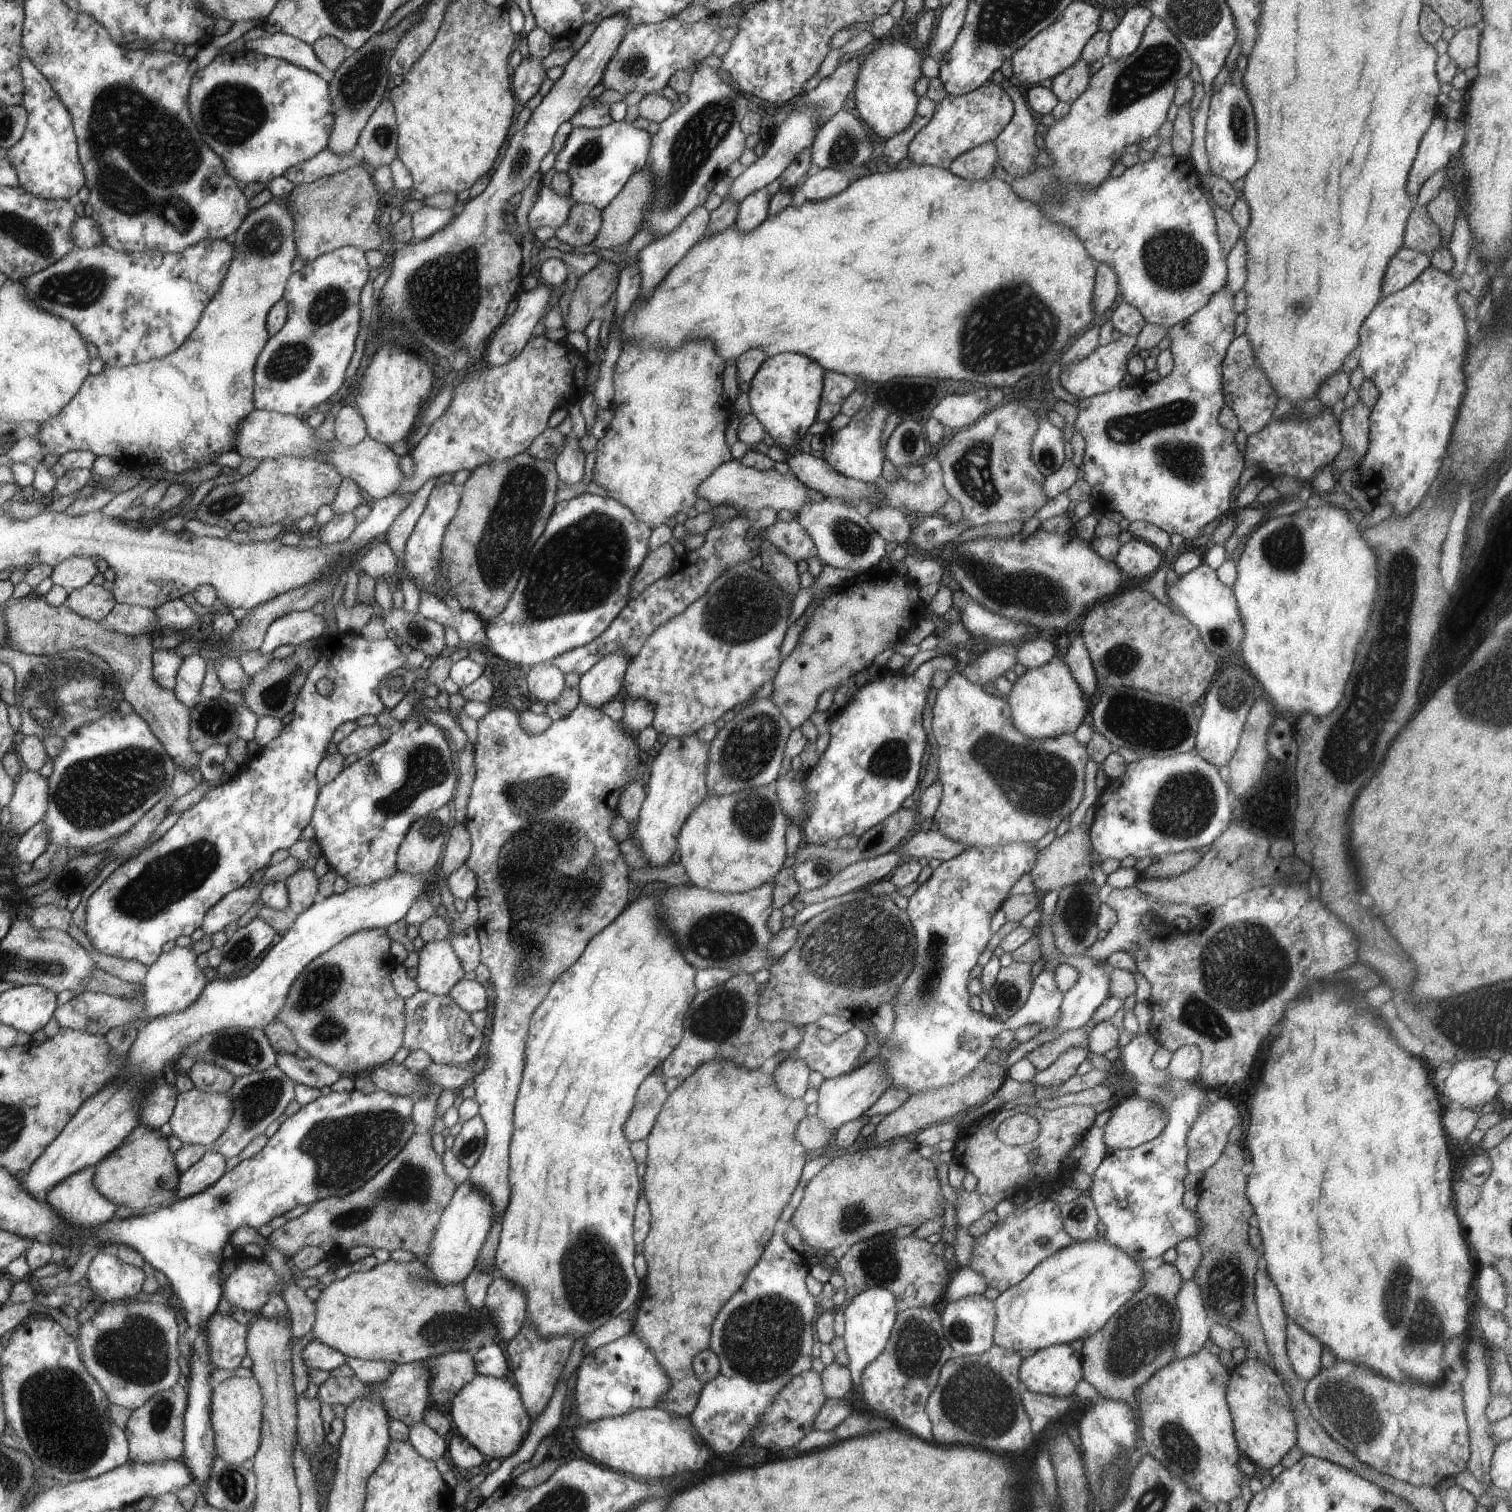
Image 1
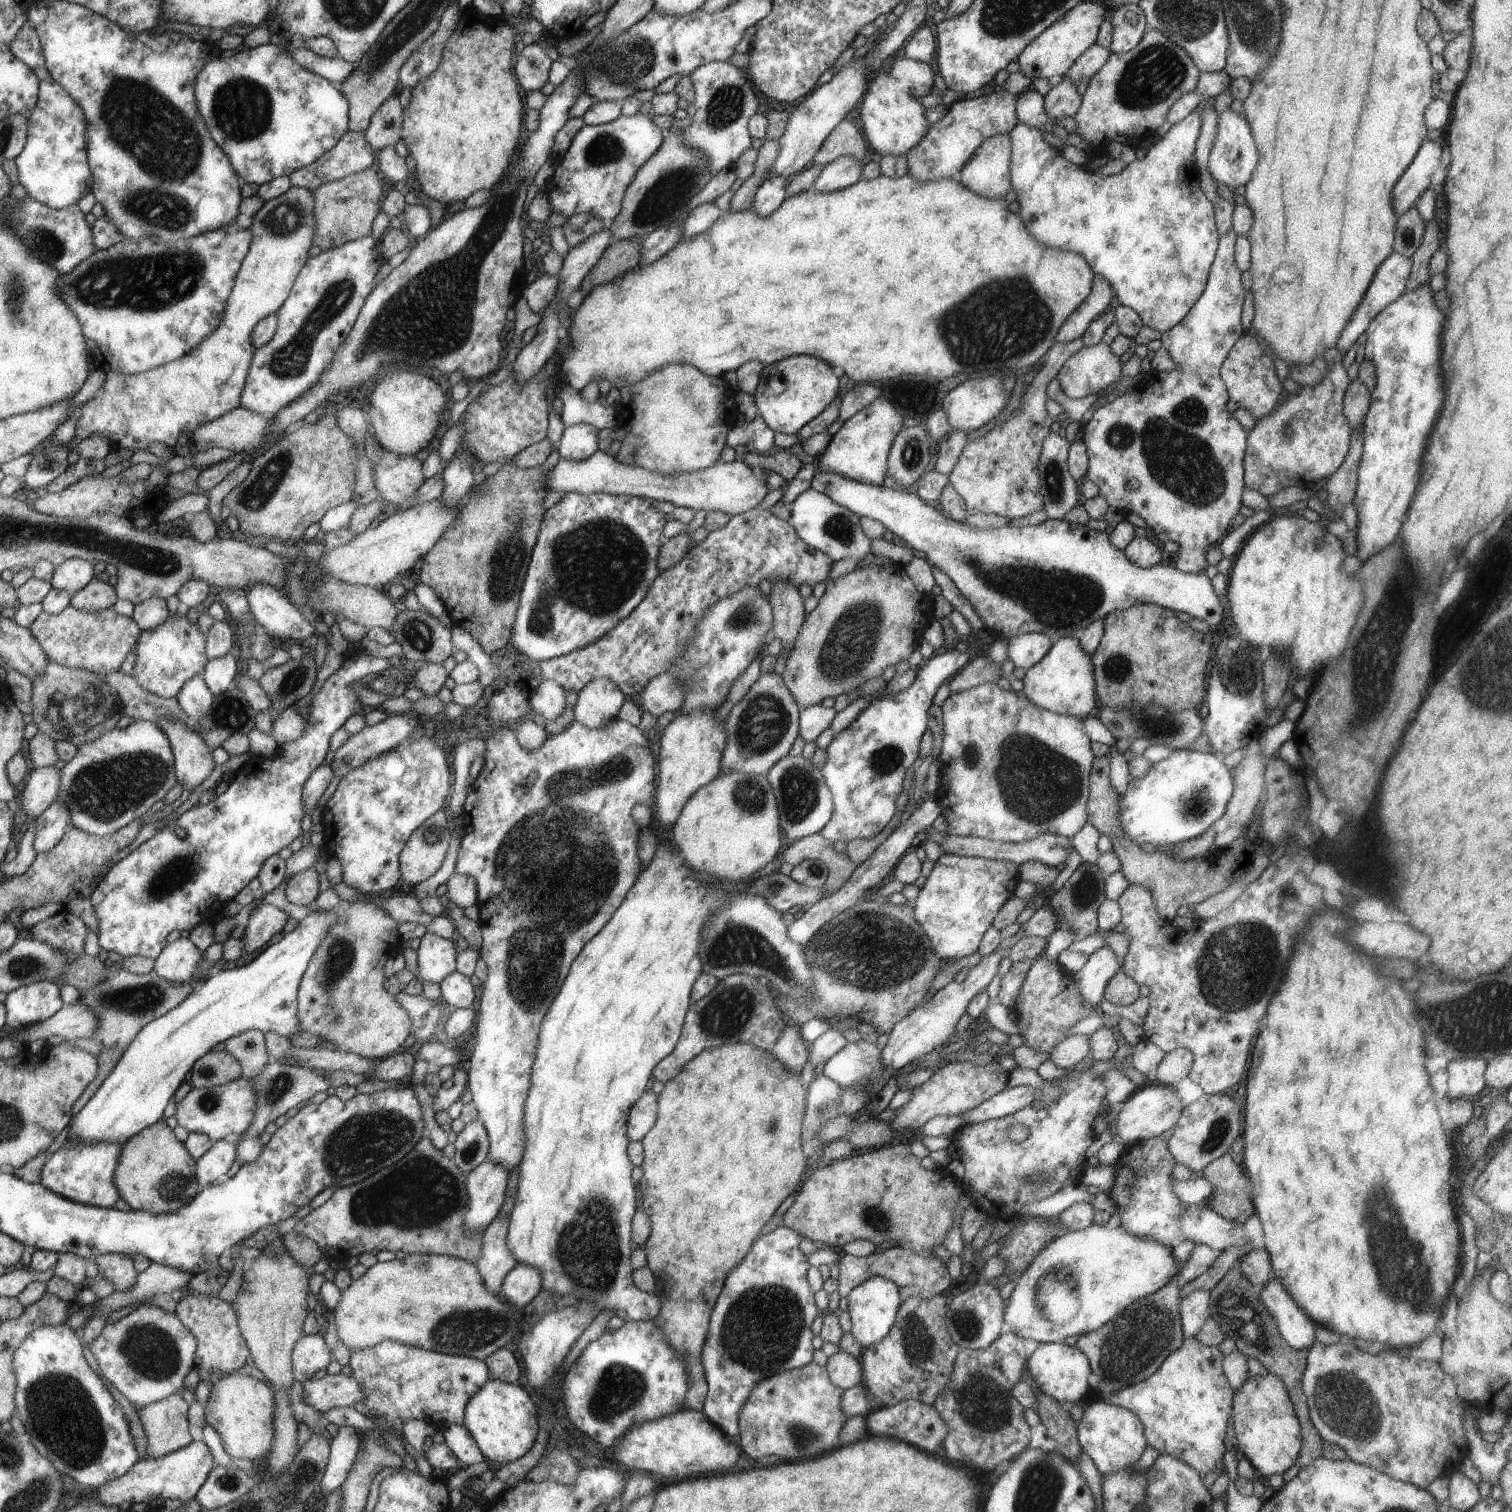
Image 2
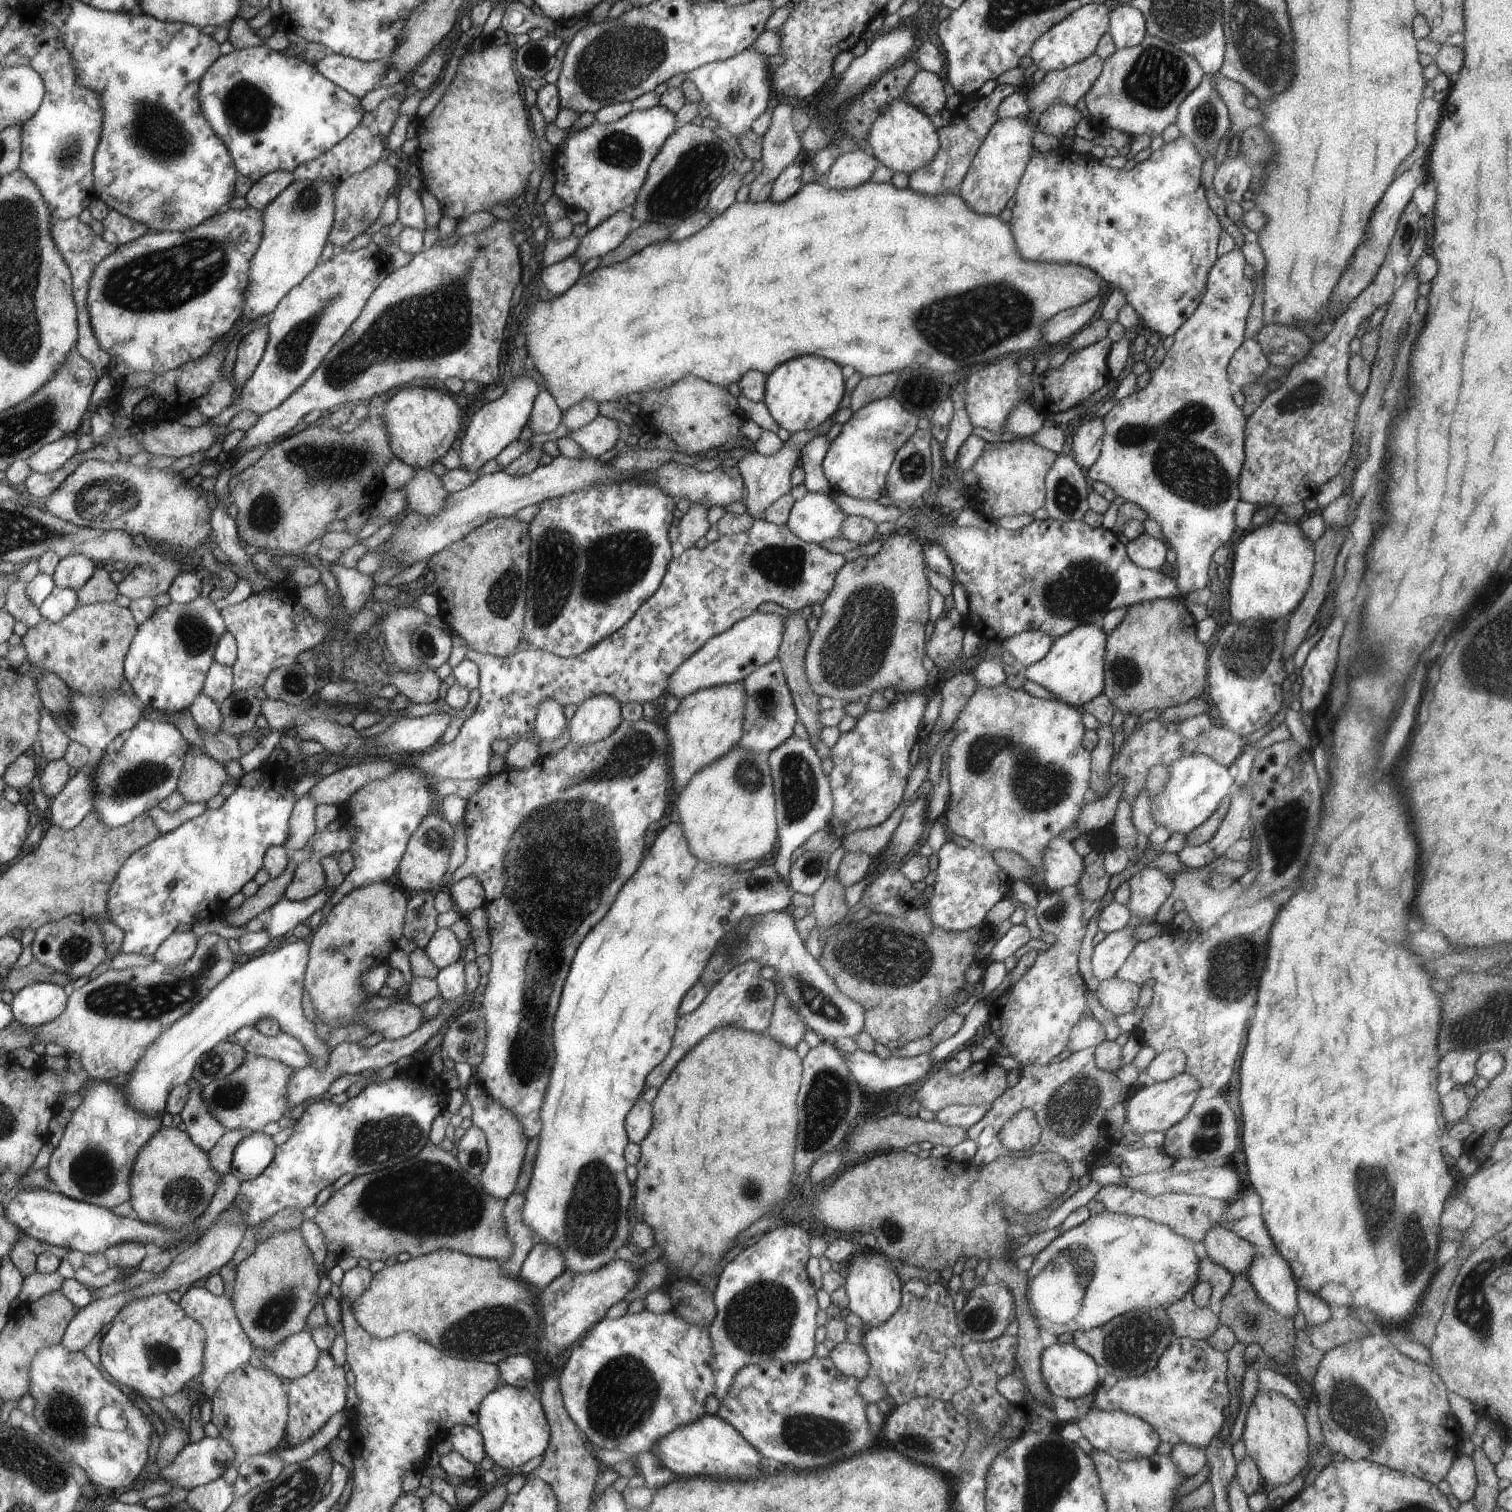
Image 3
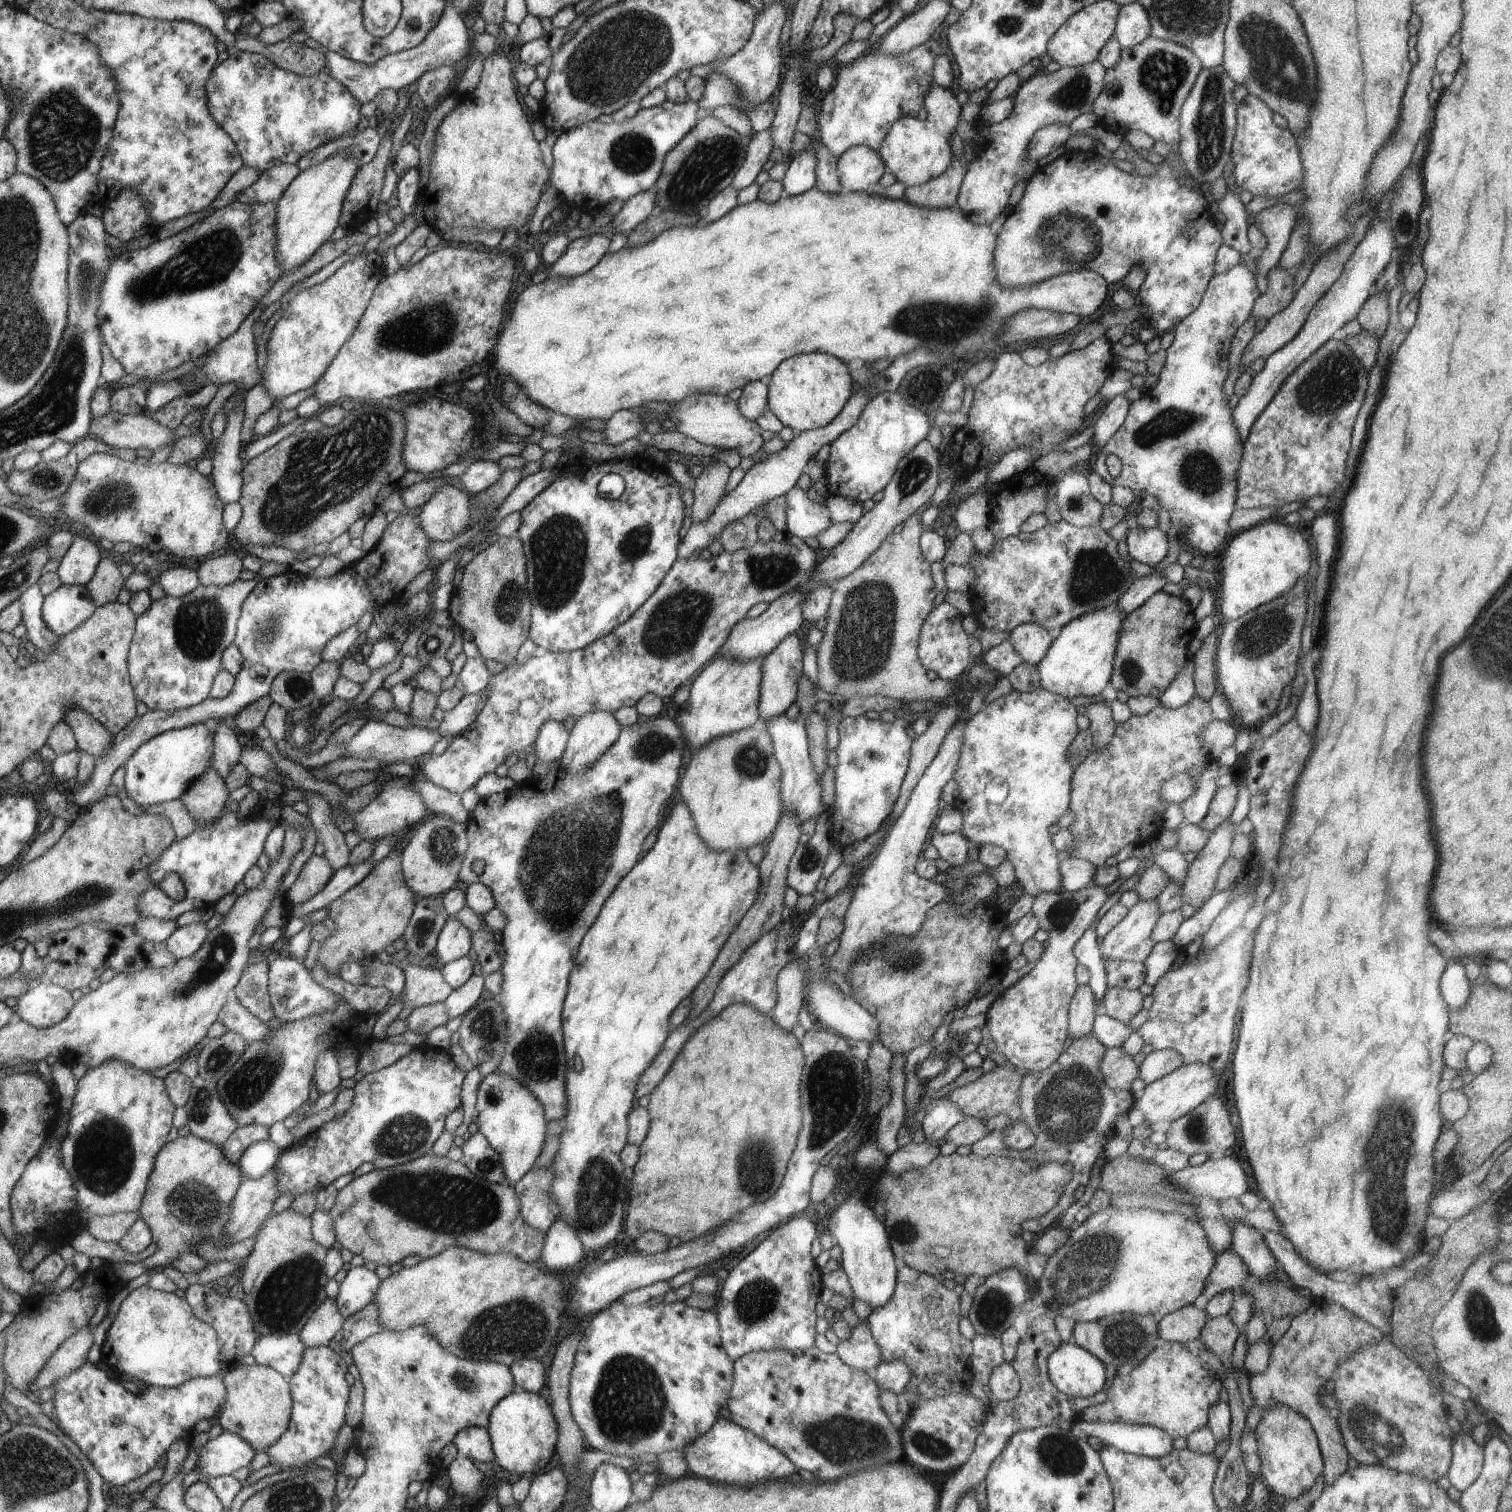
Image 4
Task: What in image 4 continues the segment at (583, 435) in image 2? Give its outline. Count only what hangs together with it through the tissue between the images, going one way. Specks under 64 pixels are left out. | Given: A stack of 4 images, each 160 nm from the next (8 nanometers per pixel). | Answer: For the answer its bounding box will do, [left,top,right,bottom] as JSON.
[602,409,647,445]

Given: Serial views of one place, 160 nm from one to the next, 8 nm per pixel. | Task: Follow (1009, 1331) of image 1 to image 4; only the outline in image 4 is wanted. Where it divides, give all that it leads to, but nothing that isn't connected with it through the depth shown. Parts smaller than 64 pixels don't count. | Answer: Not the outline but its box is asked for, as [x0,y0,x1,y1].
[1044,1205,1217,1323]

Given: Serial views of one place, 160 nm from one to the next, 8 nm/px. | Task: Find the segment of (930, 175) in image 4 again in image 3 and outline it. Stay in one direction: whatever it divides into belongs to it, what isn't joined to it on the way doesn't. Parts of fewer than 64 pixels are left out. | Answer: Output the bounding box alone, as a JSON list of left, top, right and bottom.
[867,99,940,176]

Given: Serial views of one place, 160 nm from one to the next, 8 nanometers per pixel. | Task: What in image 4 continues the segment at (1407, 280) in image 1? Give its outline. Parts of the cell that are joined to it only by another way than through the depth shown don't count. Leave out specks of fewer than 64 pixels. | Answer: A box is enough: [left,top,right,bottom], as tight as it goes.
[1235,337,1369,510]

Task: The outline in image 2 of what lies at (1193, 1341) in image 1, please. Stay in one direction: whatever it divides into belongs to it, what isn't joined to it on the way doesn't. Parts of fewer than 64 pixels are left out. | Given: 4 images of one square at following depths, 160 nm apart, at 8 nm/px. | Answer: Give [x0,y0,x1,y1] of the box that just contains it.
[1179,1289,1210,1337]

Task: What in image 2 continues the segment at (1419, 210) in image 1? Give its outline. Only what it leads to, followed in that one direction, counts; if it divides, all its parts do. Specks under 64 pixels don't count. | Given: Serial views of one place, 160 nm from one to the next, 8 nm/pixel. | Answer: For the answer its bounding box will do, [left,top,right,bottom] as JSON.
[1393,206,1426,259]

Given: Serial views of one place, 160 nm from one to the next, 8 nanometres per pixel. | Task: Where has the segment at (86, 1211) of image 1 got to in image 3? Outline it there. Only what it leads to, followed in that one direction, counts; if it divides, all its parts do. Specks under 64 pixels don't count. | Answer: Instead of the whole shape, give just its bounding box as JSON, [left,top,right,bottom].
[44,1077,163,1211]

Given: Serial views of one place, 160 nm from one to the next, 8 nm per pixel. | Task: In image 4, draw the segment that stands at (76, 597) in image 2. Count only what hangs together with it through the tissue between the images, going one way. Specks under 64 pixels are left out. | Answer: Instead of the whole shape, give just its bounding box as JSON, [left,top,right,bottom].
[86,556,124,607]

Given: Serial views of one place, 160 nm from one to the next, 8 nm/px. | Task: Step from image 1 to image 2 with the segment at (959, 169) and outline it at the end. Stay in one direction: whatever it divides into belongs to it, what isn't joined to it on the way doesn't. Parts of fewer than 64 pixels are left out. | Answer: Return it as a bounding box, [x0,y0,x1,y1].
[956,133,1011,199]

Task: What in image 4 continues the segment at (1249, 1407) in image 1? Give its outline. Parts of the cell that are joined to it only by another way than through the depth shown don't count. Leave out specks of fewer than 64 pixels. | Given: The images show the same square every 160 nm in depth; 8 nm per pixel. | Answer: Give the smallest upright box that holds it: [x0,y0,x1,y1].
[1255,1405,1323,1501]

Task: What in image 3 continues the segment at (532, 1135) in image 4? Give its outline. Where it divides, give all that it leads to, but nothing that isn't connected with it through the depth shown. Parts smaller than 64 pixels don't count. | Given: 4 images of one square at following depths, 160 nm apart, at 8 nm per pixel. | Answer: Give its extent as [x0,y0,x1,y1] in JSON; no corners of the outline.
[464,1081,529,1200]

